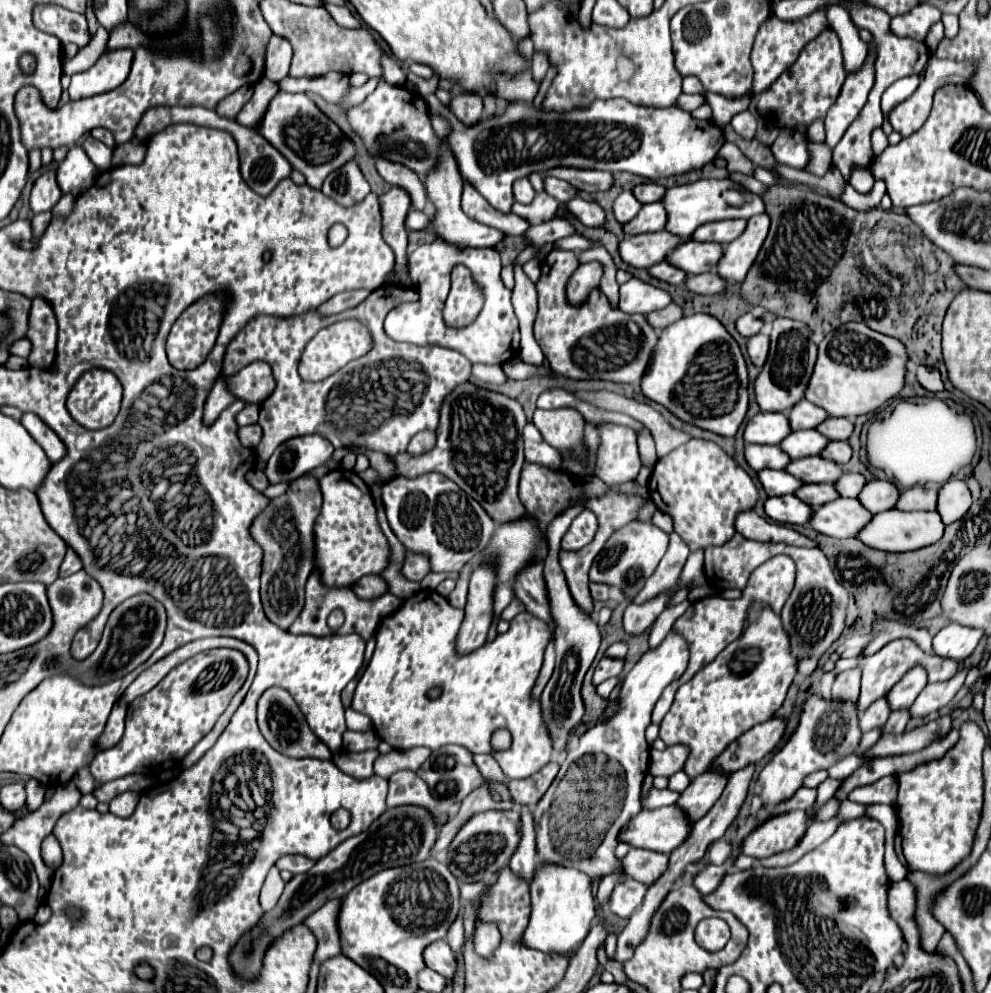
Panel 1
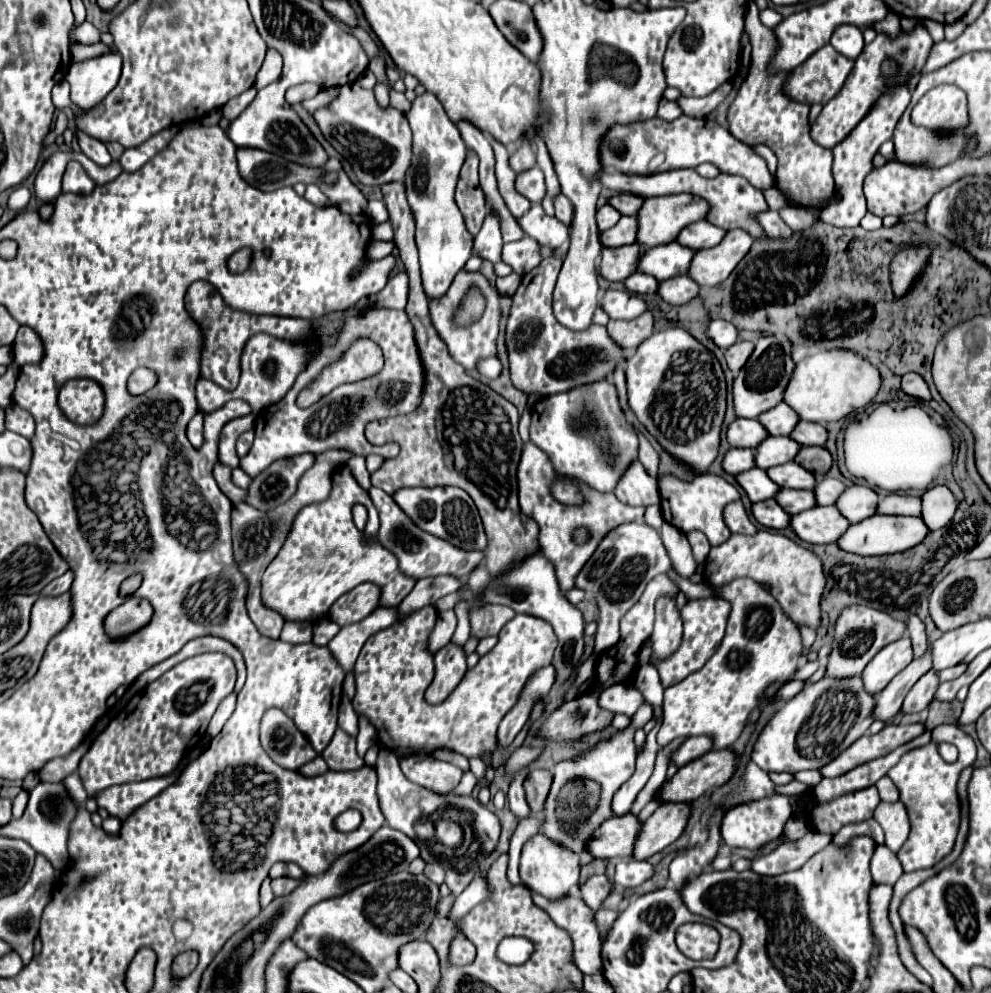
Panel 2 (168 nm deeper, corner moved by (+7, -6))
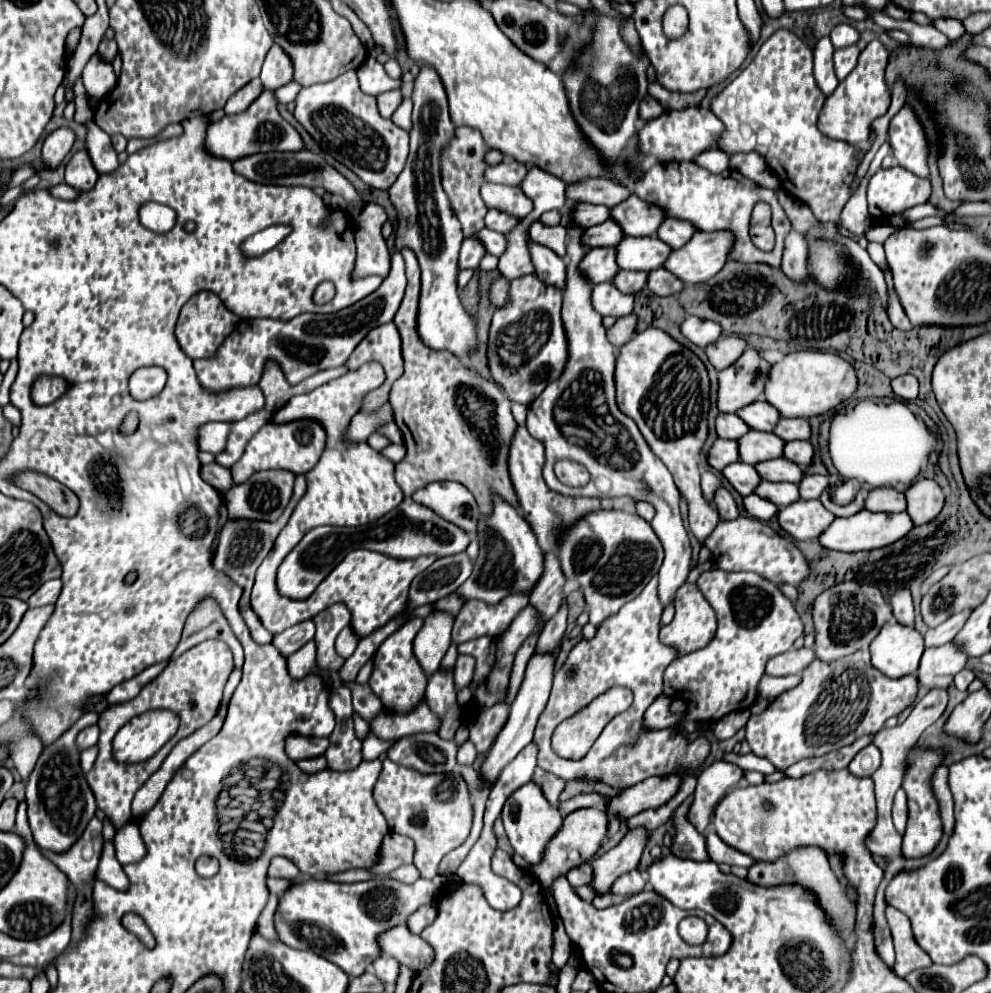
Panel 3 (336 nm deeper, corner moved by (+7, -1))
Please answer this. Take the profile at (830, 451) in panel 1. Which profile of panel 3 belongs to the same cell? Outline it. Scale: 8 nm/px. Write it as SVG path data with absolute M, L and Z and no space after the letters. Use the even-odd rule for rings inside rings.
M790 441L784 447L784 457L806 469L814 459L814 447L810 441Z

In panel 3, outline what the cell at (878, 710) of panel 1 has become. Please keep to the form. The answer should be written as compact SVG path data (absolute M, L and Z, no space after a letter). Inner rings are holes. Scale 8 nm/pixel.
M962 611L952 615L948 621L944 621L940 627L928 629L928 633L924 635L924 647L940 647L942 643L948 643L954 639L954 635L962 629L962 625L966 623L970 611Z

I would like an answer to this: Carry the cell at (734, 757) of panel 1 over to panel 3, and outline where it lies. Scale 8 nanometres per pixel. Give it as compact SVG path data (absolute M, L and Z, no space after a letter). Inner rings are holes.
M662 775L662 777L644 779L628 787L620 795L616 795L610 801L608 813L630 819L632 815L640 811L662 807L662 803L668 803L678 793L678 787L680 787L678 775Z

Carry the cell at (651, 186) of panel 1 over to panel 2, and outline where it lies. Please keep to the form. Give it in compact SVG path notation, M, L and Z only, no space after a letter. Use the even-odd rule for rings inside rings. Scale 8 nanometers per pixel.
M616 194L608 200L608 204L612 204L612 208L616 208L622 216L636 216L638 208L642 206L642 198L634 196L634 194Z

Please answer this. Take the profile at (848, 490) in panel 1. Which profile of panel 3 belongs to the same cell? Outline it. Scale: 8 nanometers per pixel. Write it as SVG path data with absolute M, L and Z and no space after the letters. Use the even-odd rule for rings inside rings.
M806 475L806 479L800 481L800 495L802 499L818 499L826 487L828 487L826 475Z

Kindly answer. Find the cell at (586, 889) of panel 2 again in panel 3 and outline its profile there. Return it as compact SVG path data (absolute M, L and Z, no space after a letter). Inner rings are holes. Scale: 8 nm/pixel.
M584 863L576 869L572 869L566 879L570 881L572 887L582 887L582 885L590 885L590 879L594 879L594 871L592 871L592 865L590 863Z

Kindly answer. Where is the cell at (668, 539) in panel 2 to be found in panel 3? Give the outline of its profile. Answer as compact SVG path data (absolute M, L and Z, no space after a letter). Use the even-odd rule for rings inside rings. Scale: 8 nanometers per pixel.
M712 569L702 571L696 585L716 611L718 631L704 649L672 661L664 671L664 695L686 701L686 711L676 727L686 721L718 721L724 715L742 709L748 701L748 693L752 705L766 663L772 657L790 651L804 629L794 605L774 583L768 583L760 575Z

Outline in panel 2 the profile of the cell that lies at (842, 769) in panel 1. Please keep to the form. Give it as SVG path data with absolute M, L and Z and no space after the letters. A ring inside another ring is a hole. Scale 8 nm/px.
M818 770L796 772L796 774L792 774L792 776L794 776L794 780L798 780L798 782L804 782L804 784L808 784L810 788L818 786L818 784L820 784L820 780L822 780L822 776L820 776L820 772L818 772Z

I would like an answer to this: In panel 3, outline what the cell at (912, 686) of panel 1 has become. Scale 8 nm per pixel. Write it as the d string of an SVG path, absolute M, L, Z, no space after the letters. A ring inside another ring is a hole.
M902 589L896 595L892 595L890 605L898 623L914 627L914 605L912 605L912 597L908 589Z

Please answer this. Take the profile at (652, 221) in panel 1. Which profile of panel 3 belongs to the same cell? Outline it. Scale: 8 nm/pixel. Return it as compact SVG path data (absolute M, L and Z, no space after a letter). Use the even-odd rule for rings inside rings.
M614 219L588 227L588 231L582 237L582 241L586 245L590 243L590 247L616 247L622 239L624 239L622 227L618 227L618 223L614 223Z

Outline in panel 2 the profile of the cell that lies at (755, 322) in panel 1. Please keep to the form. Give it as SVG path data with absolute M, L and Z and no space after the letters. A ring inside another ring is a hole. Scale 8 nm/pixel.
M712 320L706 328L706 336L718 346L718 348L730 348L738 340L738 330L732 324L726 324L724 320Z

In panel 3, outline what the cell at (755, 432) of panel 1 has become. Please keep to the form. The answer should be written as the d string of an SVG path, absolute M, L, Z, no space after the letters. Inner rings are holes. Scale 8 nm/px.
M720 413L716 419L716 433L722 439L734 439L738 441L742 435L746 435L750 427L746 427L746 423L742 423L742 419L738 415L724 415Z

